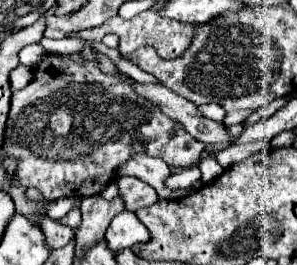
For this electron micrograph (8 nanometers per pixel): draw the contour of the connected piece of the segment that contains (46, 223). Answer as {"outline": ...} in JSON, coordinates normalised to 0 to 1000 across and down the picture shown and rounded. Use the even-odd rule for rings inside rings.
{"outline":[[[162,815],[141,823],[141,875],[148,875],[148,921],[162,936],[209,936],[222,928],[222,913],[236,913],[236,898],[249,891],[249,860],[236,853],[209,853],[189,830],[168,830]]]}

